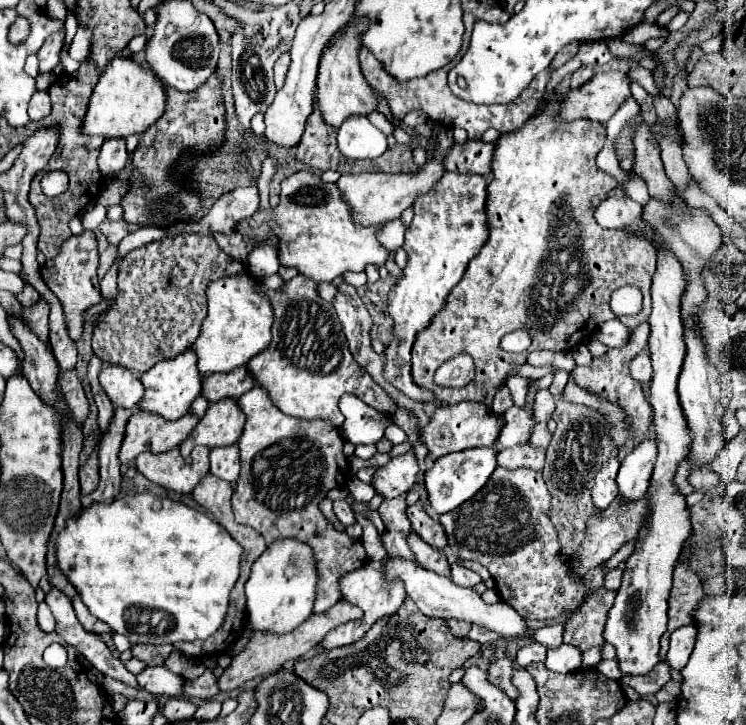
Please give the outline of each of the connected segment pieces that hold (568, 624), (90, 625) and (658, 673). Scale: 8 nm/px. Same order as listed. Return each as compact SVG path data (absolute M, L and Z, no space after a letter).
M598 588L586 602L582 604L582 610L578 614L572 614L564 622L564 642L572 644L580 650L588 650L594 646L604 644L604 624L608 618L608 610L616 598L616 590Z
M76 596L72 604L74 604L74 612L76 612L80 624L84 626L84 630L90 630L90 632L96 632L96 634L106 634L106 632L108 632L108 634L114 634L104 622L100 622L98 618L94 618L94 616L88 612L86 606L82 606L80 596Z
M658 662L658 666L654 666L654 670L650 674L646 674L646 676L624 674L618 682L622 686L634 688L640 696L648 696L648 694L656 694L668 680L670 680L670 666L666 662Z

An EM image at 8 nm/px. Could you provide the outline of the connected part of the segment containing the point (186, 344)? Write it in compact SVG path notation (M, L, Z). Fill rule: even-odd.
M180 234L176 238L162 238L130 251L118 270L116 300L94 328L92 336L94 354L102 362L118 364L138 374L150 370L160 360L176 358L180 352L188 350L200 334L202 320L206 318L206 284L226 274L240 272L244 272L244 264L228 256L224 250L220 250L212 236Z

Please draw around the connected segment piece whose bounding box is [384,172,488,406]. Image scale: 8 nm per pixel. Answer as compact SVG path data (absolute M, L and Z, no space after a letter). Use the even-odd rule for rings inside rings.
M444 172L440 182L418 196L414 202L414 220L406 230L404 250L408 264L388 294L388 314L394 320L394 340L384 350L384 378L402 394L418 402L432 402L438 406L434 394L414 384L410 376L410 350L416 334L432 322L444 308L446 296L462 280L468 262L480 252L488 238L486 226L486 180L476 174Z

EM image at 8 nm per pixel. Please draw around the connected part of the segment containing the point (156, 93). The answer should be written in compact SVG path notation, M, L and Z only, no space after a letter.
M116 56L106 64L100 80L92 92L86 118L82 118L82 132L86 136L102 138L126 138L130 134L140 134L150 128L166 108L166 94L162 82L152 74L150 68L142 68L132 58Z

